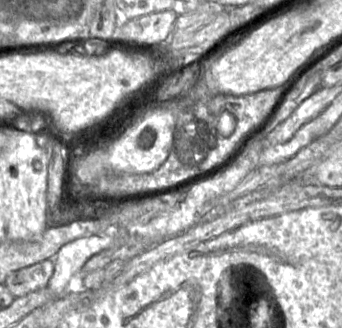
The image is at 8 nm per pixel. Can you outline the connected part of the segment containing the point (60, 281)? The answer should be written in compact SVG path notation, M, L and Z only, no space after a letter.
M86 236L65 244L54 258L55 269L47 287L55 298L64 294L70 279L93 255L114 245L114 236Z

